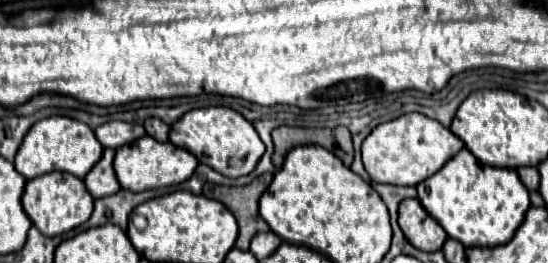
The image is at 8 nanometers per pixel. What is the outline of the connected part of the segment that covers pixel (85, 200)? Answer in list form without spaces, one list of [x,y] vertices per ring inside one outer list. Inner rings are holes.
[[[49,172],[45,176],[29,180],[21,202],[23,202],[23,210],[31,218],[33,226],[37,226],[37,230],[41,230],[41,234],[45,234],[45,236],[63,234],[67,230],[87,222],[93,212],[93,198],[87,192],[83,180],[73,174],[67,174],[67,172]]]

